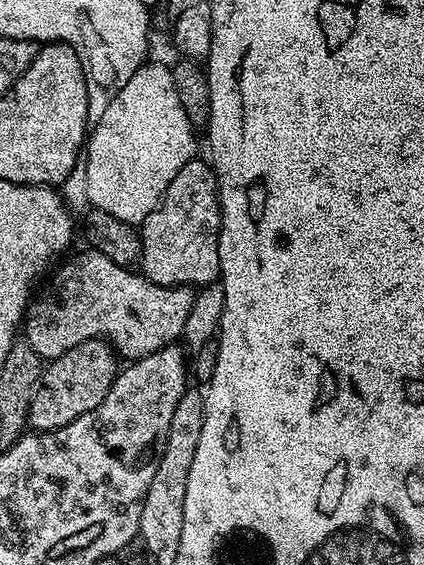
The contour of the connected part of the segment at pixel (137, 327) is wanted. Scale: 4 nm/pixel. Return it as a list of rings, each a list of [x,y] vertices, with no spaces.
[[[96,249],[85,250],[77,257],[69,256],[69,261],[47,278],[48,286],[31,298],[24,315],[23,340],[34,347],[41,359],[61,357],[68,349],[78,347],[78,343],[101,339],[121,358],[139,359],[165,349],[183,334],[186,315],[190,315],[196,298],[189,286],[159,285],[114,263],[114,259],[106,259]]]

